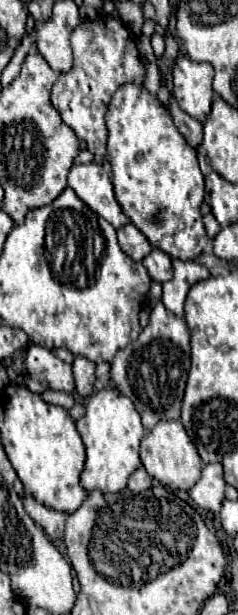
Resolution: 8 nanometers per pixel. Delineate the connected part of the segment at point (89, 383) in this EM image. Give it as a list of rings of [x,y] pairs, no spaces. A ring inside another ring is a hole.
[[[75,356],[73,374],[75,374],[75,384],[77,384],[77,394],[81,394],[81,396],[93,394],[93,388],[95,388],[95,364],[91,360],[87,360],[85,356]]]

